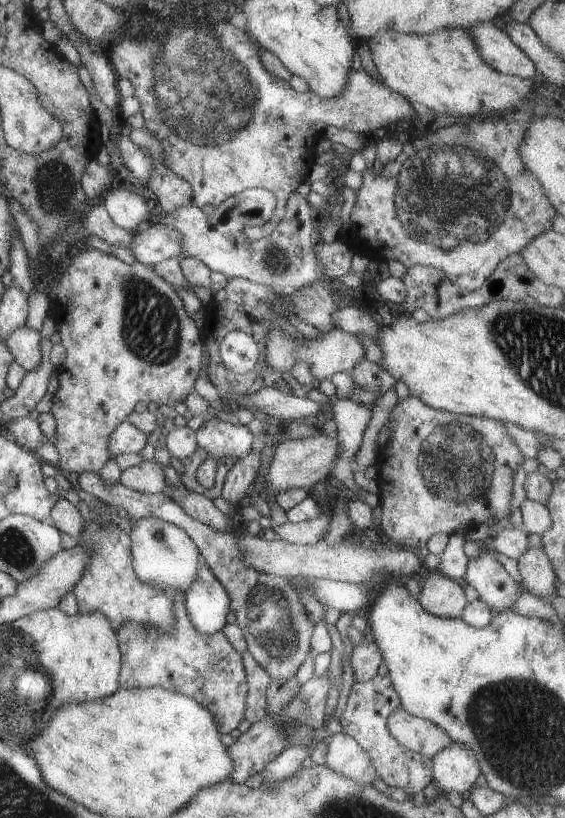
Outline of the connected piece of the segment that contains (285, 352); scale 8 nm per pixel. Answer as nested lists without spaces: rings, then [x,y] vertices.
[[[273,327],[267,331],[263,354],[267,366],[281,374],[289,372],[294,363],[302,360],[308,365],[309,372],[316,383],[328,379],[335,372],[347,374],[363,359],[363,348],[355,335],[346,333],[337,327],[321,333],[320,337],[314,340],[306,339],[297,332],[288,333],[285,328]]]

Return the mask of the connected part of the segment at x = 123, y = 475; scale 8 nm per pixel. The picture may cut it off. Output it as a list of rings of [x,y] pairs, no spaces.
[[[146,459],[120,471],[119,482],[132,491],[161,493],[165,486],[163,481],[161,466]]]

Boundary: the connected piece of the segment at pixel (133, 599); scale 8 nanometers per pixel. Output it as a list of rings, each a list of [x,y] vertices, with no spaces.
[[[96,520],[83,522],[78,544],[86,545],[92,553],[71,590],[78,611],[81,614],[100,612],[110,620],[114,630],[123,621],[133,621],[145,627],[155,627],[162,633],[170,633],[174,623],[172,599],[158,586],[141,582],[137,578],[131,562],[129,535],[115,523],[99,525]]]

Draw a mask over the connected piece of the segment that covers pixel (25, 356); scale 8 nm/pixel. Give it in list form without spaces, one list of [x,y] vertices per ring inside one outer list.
[[[24,324],[4,338],[13,358],[16,358],[17,364],[23,367],[25,373],[40,365],[40,339],[39,331]]]

